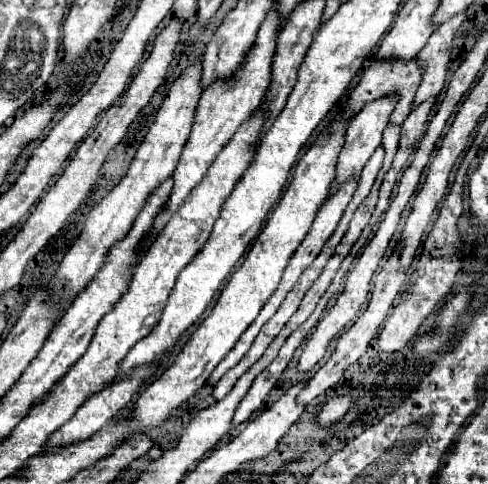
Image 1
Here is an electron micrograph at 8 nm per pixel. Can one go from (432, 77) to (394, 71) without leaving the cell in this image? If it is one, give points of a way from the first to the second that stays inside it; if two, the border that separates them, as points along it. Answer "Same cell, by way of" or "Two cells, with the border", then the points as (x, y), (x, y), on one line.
Two cells, with the border (412, 109), (412, 103), (415, 94), (419, 89), (419, 84), (421, 83), (422, 76), (422, 68), (416, 63), (416, 58)

